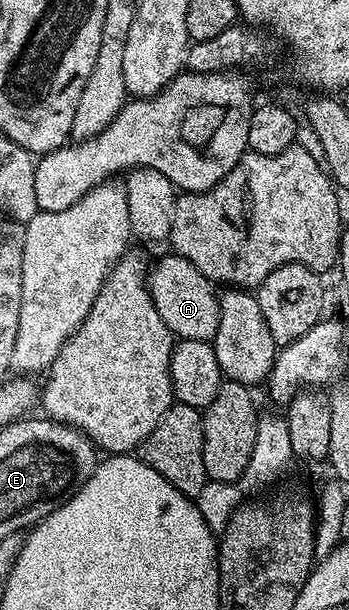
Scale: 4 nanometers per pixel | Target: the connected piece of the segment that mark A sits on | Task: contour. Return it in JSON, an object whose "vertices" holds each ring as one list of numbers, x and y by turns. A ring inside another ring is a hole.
{"vertices":[[168,252,165,258,151,263,146,279,148,295,154,300,154,308,158,308,158,316,162,316,162,324,170,328,177,338,186,340,202,340,212,342,218,332,220,319,220,300,217,287,190,260,180,254]]}

